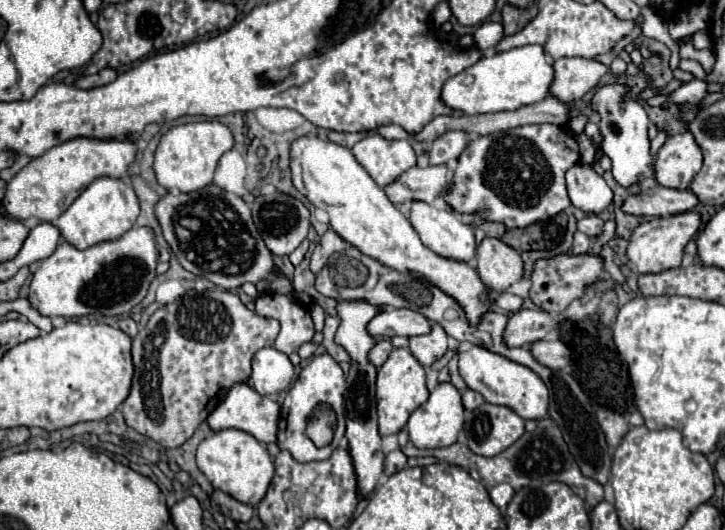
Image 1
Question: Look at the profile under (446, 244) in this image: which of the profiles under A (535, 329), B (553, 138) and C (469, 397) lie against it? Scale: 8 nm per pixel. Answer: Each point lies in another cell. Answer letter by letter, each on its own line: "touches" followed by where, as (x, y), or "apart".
A: apart
B: touches (452, 209)
C: apart

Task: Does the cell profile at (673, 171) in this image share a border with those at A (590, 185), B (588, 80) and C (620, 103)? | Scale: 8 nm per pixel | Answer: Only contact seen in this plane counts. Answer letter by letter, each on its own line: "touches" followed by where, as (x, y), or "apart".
A: apart
B: apart
C: touches (655, 171)

